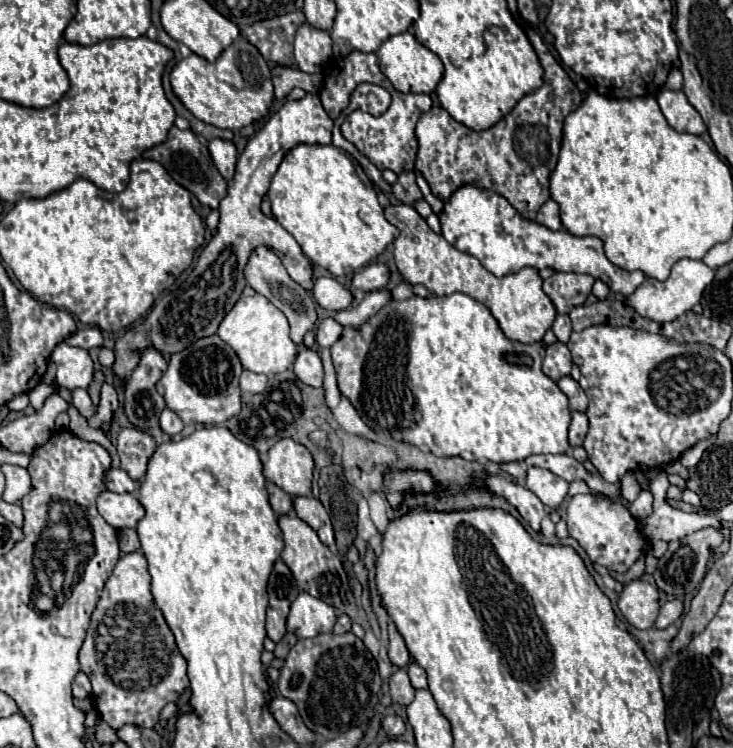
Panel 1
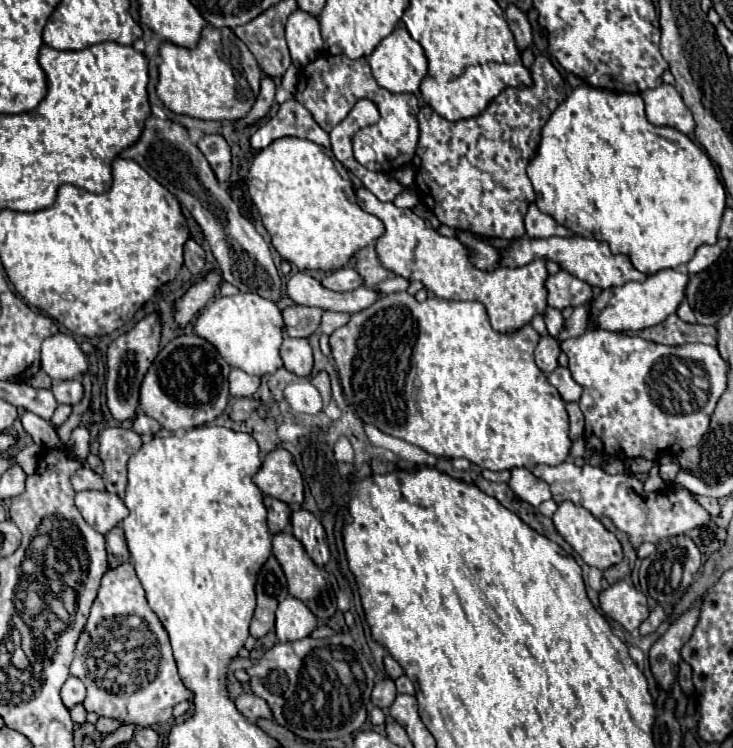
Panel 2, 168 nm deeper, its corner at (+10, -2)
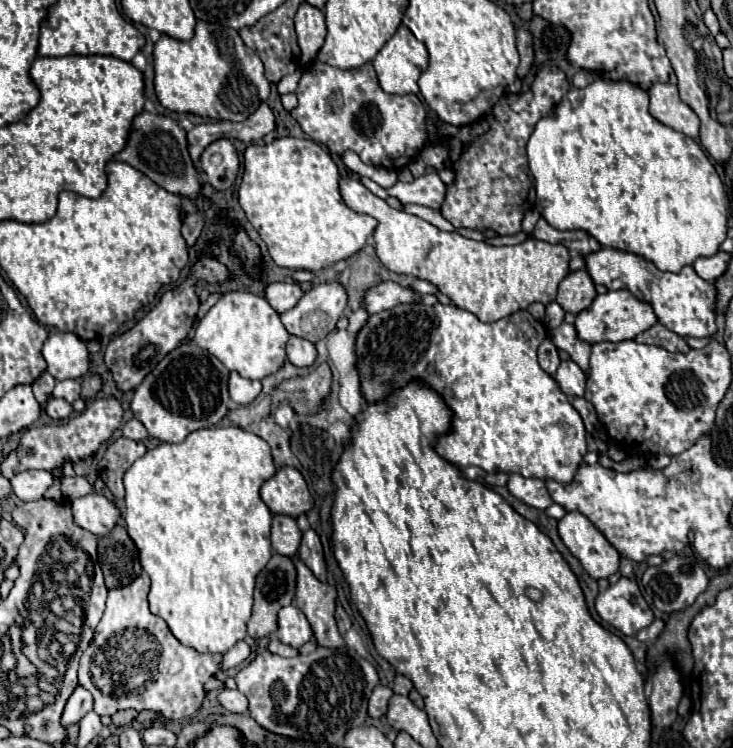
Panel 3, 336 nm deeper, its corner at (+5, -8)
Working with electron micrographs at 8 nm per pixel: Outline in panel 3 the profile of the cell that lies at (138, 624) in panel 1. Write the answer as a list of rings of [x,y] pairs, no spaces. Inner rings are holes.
[[[141,573],[133,583],[111,589],[107,597],[107,609],[95,627],[95,637],[81,655],[79,661],[79,685],[83,685],[95,699],[93,711],[97,715],[113,715],[115,711],[135,709],[135,711],[155,711],[171,721],[191,719],[205,699],[203,685],[215,675],[219,669],[221,655],[201,655],[195,649],[183,647],[169,631],[165,621],[153,615],[147,607],[147,591],[149,577]]]

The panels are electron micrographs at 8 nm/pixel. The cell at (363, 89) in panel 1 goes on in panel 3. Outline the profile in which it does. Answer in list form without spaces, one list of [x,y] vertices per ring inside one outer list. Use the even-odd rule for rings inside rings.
[[[427,167],[427,173],[411,183],[397,181],[393,187],[387,187],[387,189],[367,177],[361,177],[361,183],[377,197],[381,197],[381,199],[397,197],[403,205],[419,203],[419,205],[425,205],[431,209],[439,209],[441,201],[445,197],[445,183],[439,179],[439,175],[433,167]]]

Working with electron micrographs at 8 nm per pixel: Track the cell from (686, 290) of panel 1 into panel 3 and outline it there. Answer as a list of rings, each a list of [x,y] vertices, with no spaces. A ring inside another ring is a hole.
[[[619,289],[619,291],[607,291],[603,295],[597,295],[593,305],[585,311],[581,311],[575,319],[577,335],[579,339],[587,343],[599,343],[599,341],[625,341],[625,339],[635,339],[643,331],[651,329],[657,323],[657,315],[653,311],[653,305],[647,301],[637,299],[629,289]]]

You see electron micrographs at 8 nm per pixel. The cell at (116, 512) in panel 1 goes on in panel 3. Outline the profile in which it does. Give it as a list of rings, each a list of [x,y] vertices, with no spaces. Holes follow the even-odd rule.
[[[99,493],[73,499],[73,519],[79,527],[91,531],[97,537],[107,537],[121,519],[119,507]]]

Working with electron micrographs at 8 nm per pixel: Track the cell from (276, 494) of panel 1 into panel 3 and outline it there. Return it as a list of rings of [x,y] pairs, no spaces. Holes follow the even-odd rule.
[[[273,515],[273,525],[271,525],[273,551],[293,557],[297,555],[299,543],[301,543],[301,531],[297,527],[297,521],[289,515]]]

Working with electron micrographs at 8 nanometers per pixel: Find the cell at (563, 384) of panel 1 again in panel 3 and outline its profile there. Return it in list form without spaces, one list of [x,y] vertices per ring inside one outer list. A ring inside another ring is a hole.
[[[563,361],[553,375],[553,379],[559,383],[559,389],[567,397],[583,397],[585,395],[585,373],[579,369],[573,361]]]

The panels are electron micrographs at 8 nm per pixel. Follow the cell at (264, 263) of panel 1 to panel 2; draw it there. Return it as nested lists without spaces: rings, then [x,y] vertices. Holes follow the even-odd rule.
[[[150,115],[144,123],[140,139],[124,149],[120,157],[140,163],[140,167],[144,167],[148,175],[152,175],[160,185],[176,195],[176,199],[192,213],[222,269],[224,281],[236,285],[244,293],[258,293],[260,297],[270,301],[280,299],[282,283],[278,269],[272,261],[268,243],[256,231],[254,223],[242,215],[238,203],[230,197],[228,189],[218,183],[206,157],[188,139],[188,133],[182,125],[170,119],[158,119]]]

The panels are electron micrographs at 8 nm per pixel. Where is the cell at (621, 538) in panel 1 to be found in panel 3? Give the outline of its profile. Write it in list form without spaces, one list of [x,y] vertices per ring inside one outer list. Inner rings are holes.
[[[565,513],[559,521],[559,537],[593,579],[607,579],[619,571],[621,555],[583,513]]]

